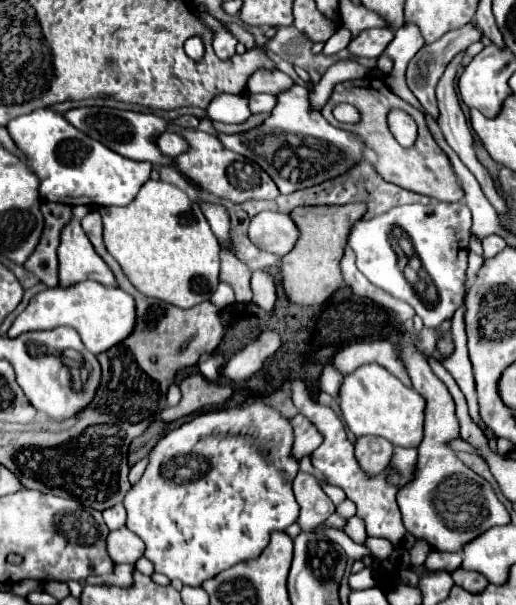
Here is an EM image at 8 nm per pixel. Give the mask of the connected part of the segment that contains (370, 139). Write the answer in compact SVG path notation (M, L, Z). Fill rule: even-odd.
M364 77L364 79L356 79L356 81L342 81L338 85L334 85L334 91L328 99L328 103L322 107L322 115L334 125L334 127L342 127L346 131L354 131L356 135L360 135L360 139L378 155L378 161L374 163L376 171L390 183L402 187L402 189L408 189L408 191L414 191L414 193L420 193L420 195L428 195L428 197L434 197L438 201L448 201L448 203L458 203L464 199L464 191L452 171L452 163L448 159L448 155L436 145L428 125L426 125L426 117L420 109L416 107L410 107L406 105L404 101L400 101L388 87L382 79L378 77ZM338 103L350 103L358 109L360 113L360 121L356 125L348 125L348 123L340 123L334 119L332 115L332 109L338 105ZM392 107L400 107L404 109L406 113L410 113L414 117L414 121L418 123L418 139L416 139L416 145L410 147L410 149L404 149L390 133L388 125L386 125L386 115Z

